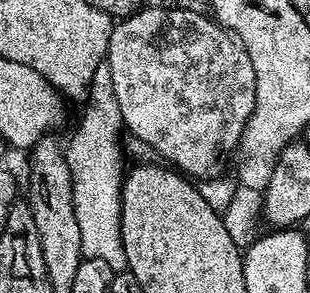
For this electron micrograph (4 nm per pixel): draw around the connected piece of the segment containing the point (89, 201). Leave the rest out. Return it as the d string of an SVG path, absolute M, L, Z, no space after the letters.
M101 64L91 76L85 114L77 125L69 145L64 146L67 167L71 173L75 219L79 219L82 258L103 259L113 274L128 270L127 255L121 238L121 187L125 184L127 164L121 154L121 112L115 99L115 83L111 83L108 64Z

